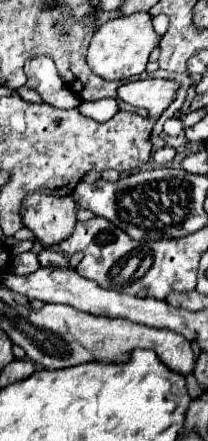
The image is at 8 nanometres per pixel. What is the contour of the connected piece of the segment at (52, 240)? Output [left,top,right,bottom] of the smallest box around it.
[23,194,77,246]

